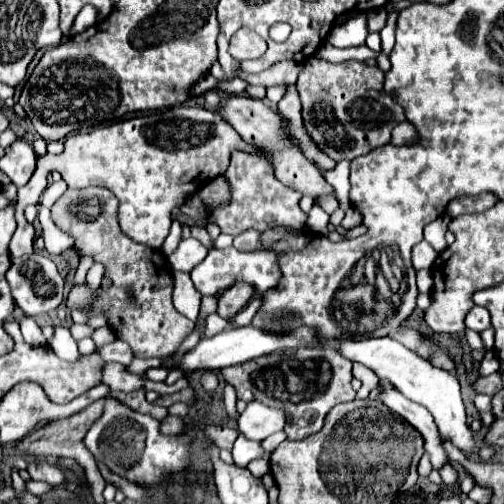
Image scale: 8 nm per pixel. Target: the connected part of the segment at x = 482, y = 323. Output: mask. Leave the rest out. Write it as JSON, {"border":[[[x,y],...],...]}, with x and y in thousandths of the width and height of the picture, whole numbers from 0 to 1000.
{"border":[[[938,609],[931,617],[931,625],[923,629],[923,649],[927,653],[938,653],[946,661],[962,657],[966,649],[974,649],[974,637],[970,637],[970,617],[962,617],[962,609]]]}

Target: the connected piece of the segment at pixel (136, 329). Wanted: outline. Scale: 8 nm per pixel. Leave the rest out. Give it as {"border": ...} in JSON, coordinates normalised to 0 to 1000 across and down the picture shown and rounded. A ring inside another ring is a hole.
{"border":[[[133,375],[129,387],[105,407],[101,423],[105,438],[153,474],[149,490],[169,502],[165,510],[188,506],[188,518],[212,530],[208,550],[224,554],[224,569],[216,577],[196,573],[196,593],[181,609],[181,621],[208,621],[220,653],[232,657],[232,673],[252,677],[268,708],[339,708],[351,685],[359,685],[383,657],[387,641],[343,609],[343,550],[331,510],[312,494],[296,494],[248,470],[228,431],[228,387],[216,375]],[[256,577],[268,581],[268,593],[256,593]]]}

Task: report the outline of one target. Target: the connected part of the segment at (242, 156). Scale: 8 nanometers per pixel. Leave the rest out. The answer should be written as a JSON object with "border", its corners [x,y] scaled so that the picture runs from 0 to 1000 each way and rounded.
{"border":[[[466,300],[446,351],[458,363],[462,399],[442,415],[423,419],[415,431],[415,438],[438,450],[438,462],[470,470],[494,454],[526,458],[526,450],[550,450],[550,446],[577,446],[577,450],[605,446],[609,427],[593,411],[593,395],[601,387],[565,371],[554,355],[546,355],[542,327],[534,327],[522,312]]]}

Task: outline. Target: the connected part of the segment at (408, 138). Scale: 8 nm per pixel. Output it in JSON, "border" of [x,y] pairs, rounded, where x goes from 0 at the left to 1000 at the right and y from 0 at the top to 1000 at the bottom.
{"border":[[[796,240],[780,264],[776,264],[776,284],[780,288],[812,288],[827,276],[827,264],[823,264],[823,252],[812,244],[812,240]]]}

